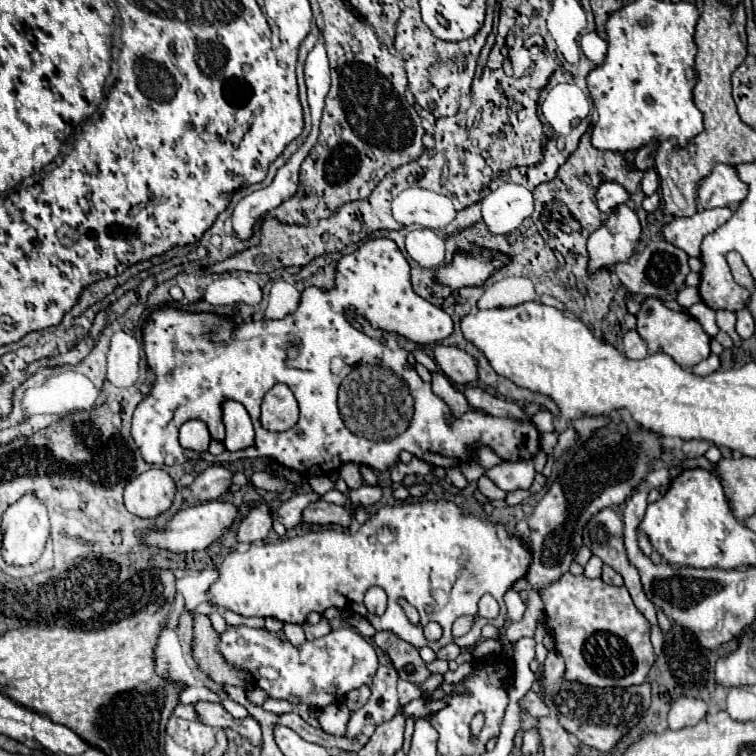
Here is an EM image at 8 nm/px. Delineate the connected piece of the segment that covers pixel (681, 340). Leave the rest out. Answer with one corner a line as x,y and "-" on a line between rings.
654,296
646,298
642,302
642,308
636,314
636,320
638,320
636,330
646,340
650,354
660,350
668,352
668,356
672,356
682,368
692,368
710,356
710,336
702,330
700,322
684,312
674,312
666,308
660,298

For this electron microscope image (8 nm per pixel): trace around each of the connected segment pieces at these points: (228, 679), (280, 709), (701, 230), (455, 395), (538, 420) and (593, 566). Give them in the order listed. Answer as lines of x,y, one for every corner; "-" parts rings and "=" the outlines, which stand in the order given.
194,616
192,656
198,668
218,684
234,684
246,688
252,682
252,676
244,670
228,666
228,662
216,652
216,642
218,642
218,632
210,626
208,616
=
266,700
262,704
262,708
268,710
268,712
272,712
272,714
276,714
276,716
286,714
286,712
292,712
292,704
288,704
286,700
=
730,208
702,210
688,218
672,218
660,232
666,242
684,250
688,256
700,258
700,240
724,224
728,216
732,216
=
440,370
432,372
432,382
430,384
432,384
432,392
436,396
440,396
446,404
452,404
452,408
456,408
456,412
468,412
470,404
466,402
464,394
460,390
456,390
452,386
452,382
=
540,410
534,418
532,424
536,424
536,428
540,428
540,432
554,432
554,422
552,422
552,414
548,410
=
592,556
590,558
590,562
586,564
586,568
584,568
584,574
588,576
588,578
600,578
600,574
602,574
602,560
598,558
598,556

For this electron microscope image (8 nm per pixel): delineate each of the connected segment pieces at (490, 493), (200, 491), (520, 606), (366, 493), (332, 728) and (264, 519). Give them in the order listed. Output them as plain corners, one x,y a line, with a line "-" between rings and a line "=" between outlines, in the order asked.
482,476
480,480
478,480
478,490
486,496
486,498
492,498
492,500
504,500
506,498
506,492
504,490
500,490
490,478
486,478
486,476
=
210,466
194,478
194,482
188,486
188,490
196,502
218,500
228,490
230,480
232,480
230,470
226,470
224,466
=
508,590
508,594
504,596
504,602
506,602
506,606
508,606
508,618
510,618
512,622
522,620
526,606
524,606
524,602
522,602
520,594
518,594
518,592
514,592
514,590
=
363,485
357,490
350,490
348,495
353,505
361,504
368,507
378,502
382,494
379,486
=
330,704
328,708
324,708
324,712
318,712
318,724
328,734
344,736
350,714
352,712
346,708
346,704
=
260,504
248,512
248,516
238,524
236,538
242,544
252,544
264,540
272,528
272,516
268,516
268,506

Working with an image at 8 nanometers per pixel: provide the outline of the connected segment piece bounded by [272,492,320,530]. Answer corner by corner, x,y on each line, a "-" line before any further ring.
306,492
306,494
296,494
290,500
282,502
276,510
272,510
272,516
282,522
288,530
294,528
296,524
300,524
300,512
308,506
308,502
318,500
320,496
316,492

